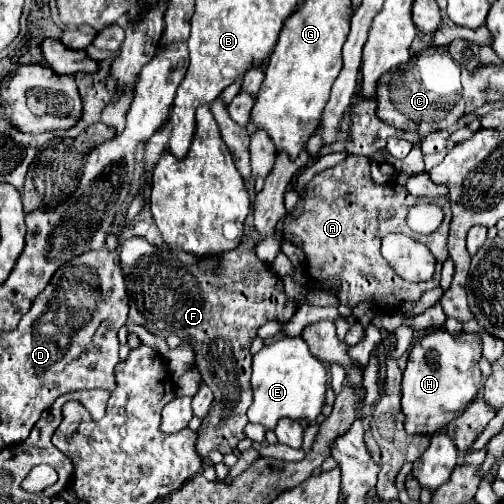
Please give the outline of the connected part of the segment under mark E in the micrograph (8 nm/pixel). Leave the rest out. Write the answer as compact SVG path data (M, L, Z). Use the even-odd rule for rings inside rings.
M280 338L268 346L264 346L254 356L252 368L252 390L254 402L248 408L250 422L262 424L268 430L274 430L280 444L300 448L304 426L294 420L314 422L324 406L328 388L328 368L322 360L318 360L310 350L304 338ZM290 418L290 420L288 420ZM280 420L280 422L278 422ZM278 422L278 426L276 426Z

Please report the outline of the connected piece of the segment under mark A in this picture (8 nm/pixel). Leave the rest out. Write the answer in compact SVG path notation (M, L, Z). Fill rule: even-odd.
M346 156L340 164L326 168L324 172L316 174L308 188L306 188L306 196L304 196L304 214L298 218L292 218L288 222L284 222L282 226L282 234L286 240L290 240L292 244L300 246L306 252L306 264L308 264L308 276L312 280L324 280L328 276L338 276L340 278L340 292L338 292L338 302L344 306L356 306L358 302L382 302L388 310L398 310L402 302L416 302L426 290L438 288L440 282L440 272L442 272L442 264L448 258L448 226L452 220L452 212L450 212L450 202L448 196L446 198L432 198L432 201L426 198L416 198L412 196L402 184L398 182L388 182L388 184L374 184L370 178L370 160L366 156ZM431 203L440 206L444 210L444 220L442 224L436 228L436 232L428 234L428 236L420 236L414 234L408 224L406 224L406 216L410 206L418 206L418 204ZM388 232L402 232L408 234L412 238L416 238L418 242L426 244L428 250L434 254L436 258L436 272L432 276L432 280L424 282L424 284L408 284L406 280L400 280L394 272L392 266L384 260L384 256L380 254L380 240L382 236L386 236Z

